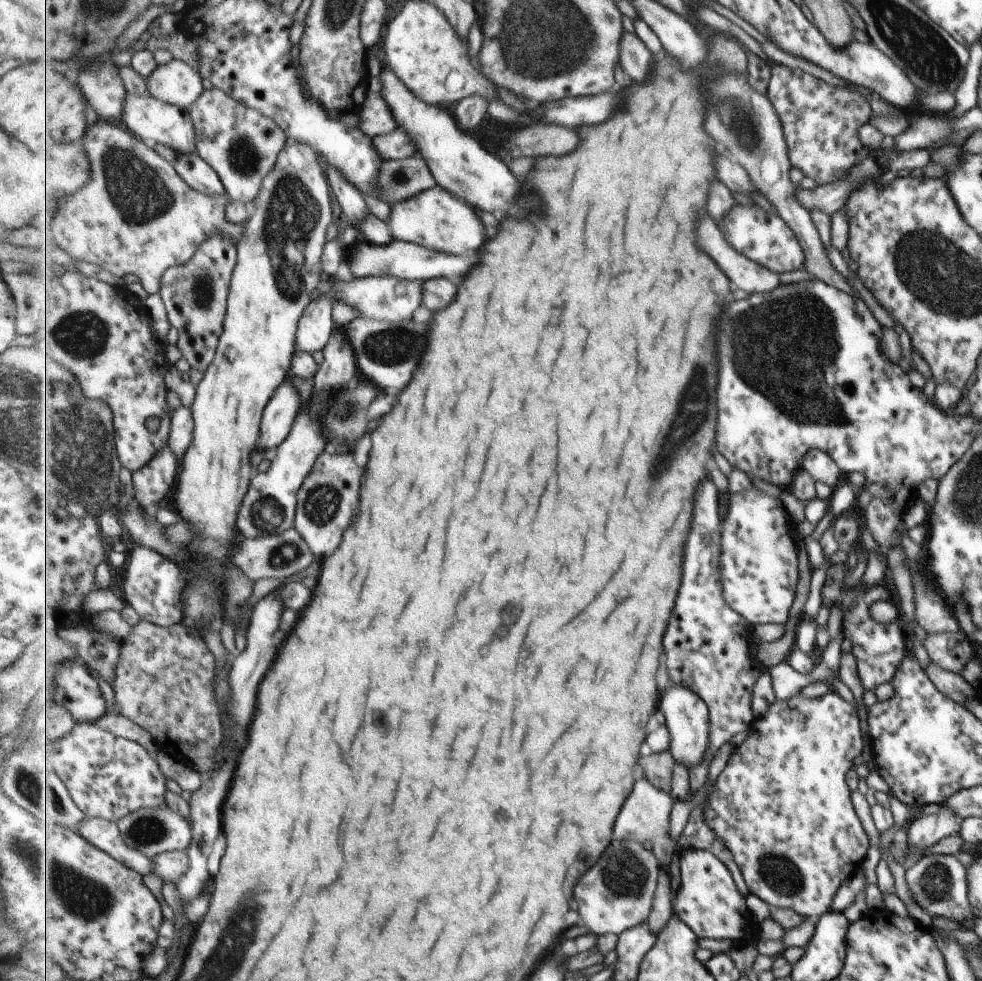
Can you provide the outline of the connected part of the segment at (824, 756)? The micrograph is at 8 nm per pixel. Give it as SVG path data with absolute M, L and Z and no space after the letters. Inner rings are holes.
M832 688L820 698L804 698L804 694L798 694L792 700L779 700L763 717L757 718L754 728L750 731L750 736L744 744L737 747L730 758L726 768L721 773L715 791L711 794L707 807L705 808L705 819L711 830L717 837L731 848L736 862L742 868L751 892L759 894L772 908L791 909L802 916L818 920L830 911L832 900L835 900L836 892L850 872L862 864L866 858L869 848L869 838L854 812L850 792L846 786L846 774L852 768L852 760L856 756L861 756L864 750L864 742L860 736L860 726L858 726L858 714L856 708L844 700Z

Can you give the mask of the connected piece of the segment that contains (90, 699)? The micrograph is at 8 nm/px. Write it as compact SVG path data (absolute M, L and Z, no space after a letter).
M70 660L55 672L51 701L66 706L77 722L96 722L108 714L100 682L83 660Z

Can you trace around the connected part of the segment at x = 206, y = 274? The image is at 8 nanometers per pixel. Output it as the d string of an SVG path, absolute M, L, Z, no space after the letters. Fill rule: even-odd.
M216 234L204 242L188 264L170 268L163 277L162 295L172 326L180 334L177 345L192 368L208 371L216 359L226 327L232 278L238 266L239 251L234 238Z

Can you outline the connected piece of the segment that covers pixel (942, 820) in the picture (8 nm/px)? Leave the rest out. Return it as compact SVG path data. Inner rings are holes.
M944 804L940 805L938 814L919 816L908 822L904 830L904 834L908 836L906 867L921 860L938 840L960 834L962 823L962 818L958 818L956 812L948 810Z

